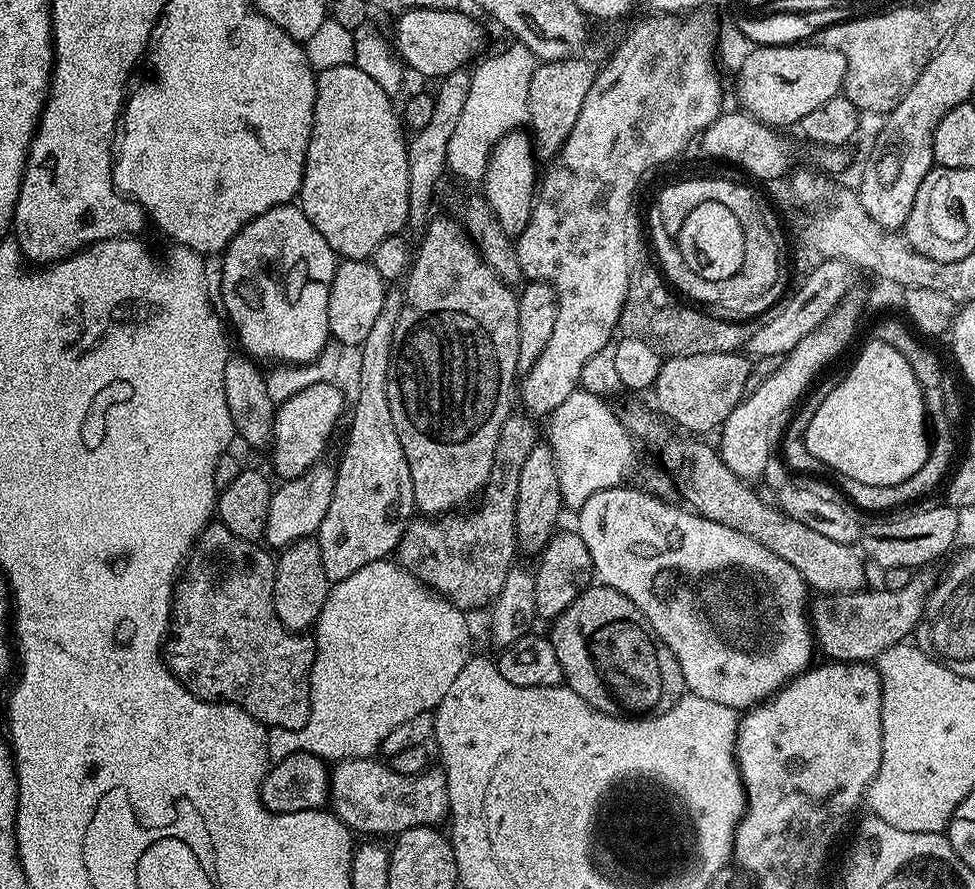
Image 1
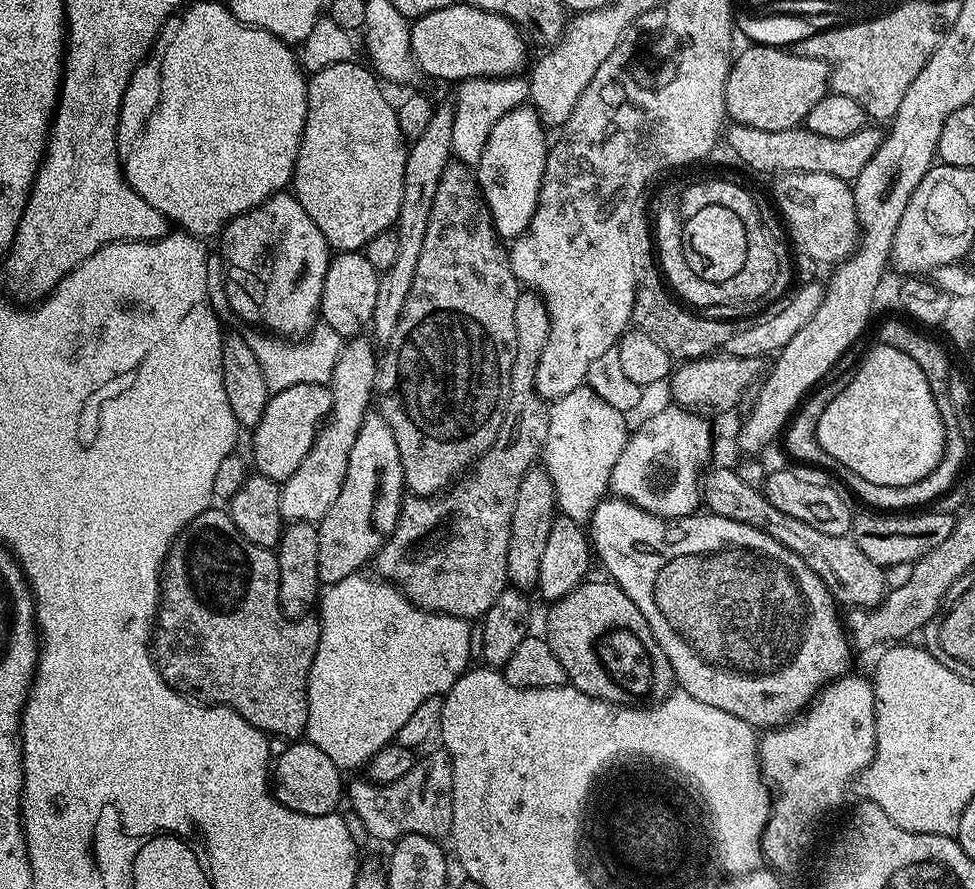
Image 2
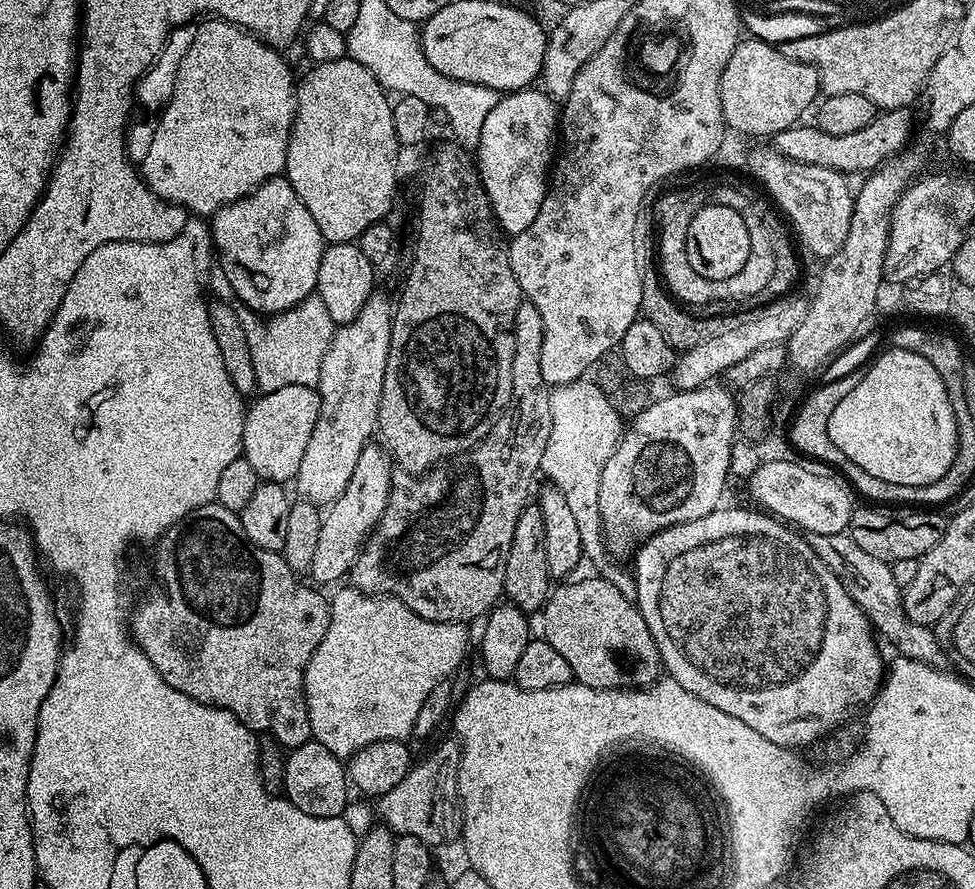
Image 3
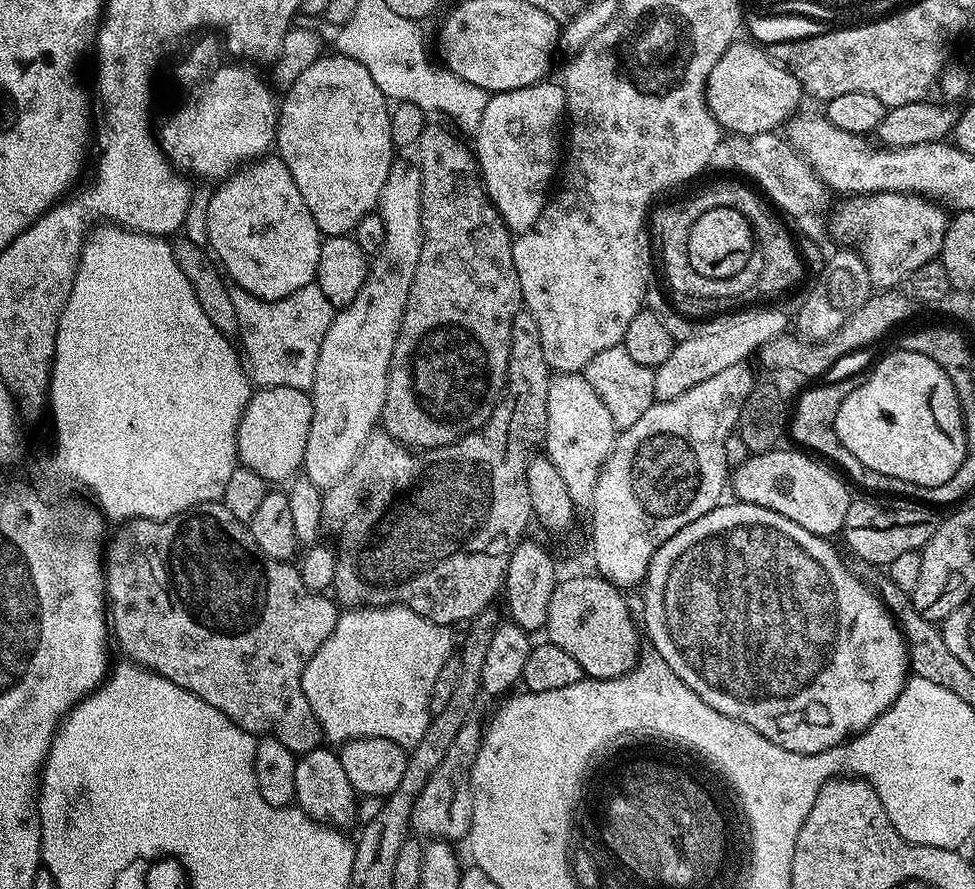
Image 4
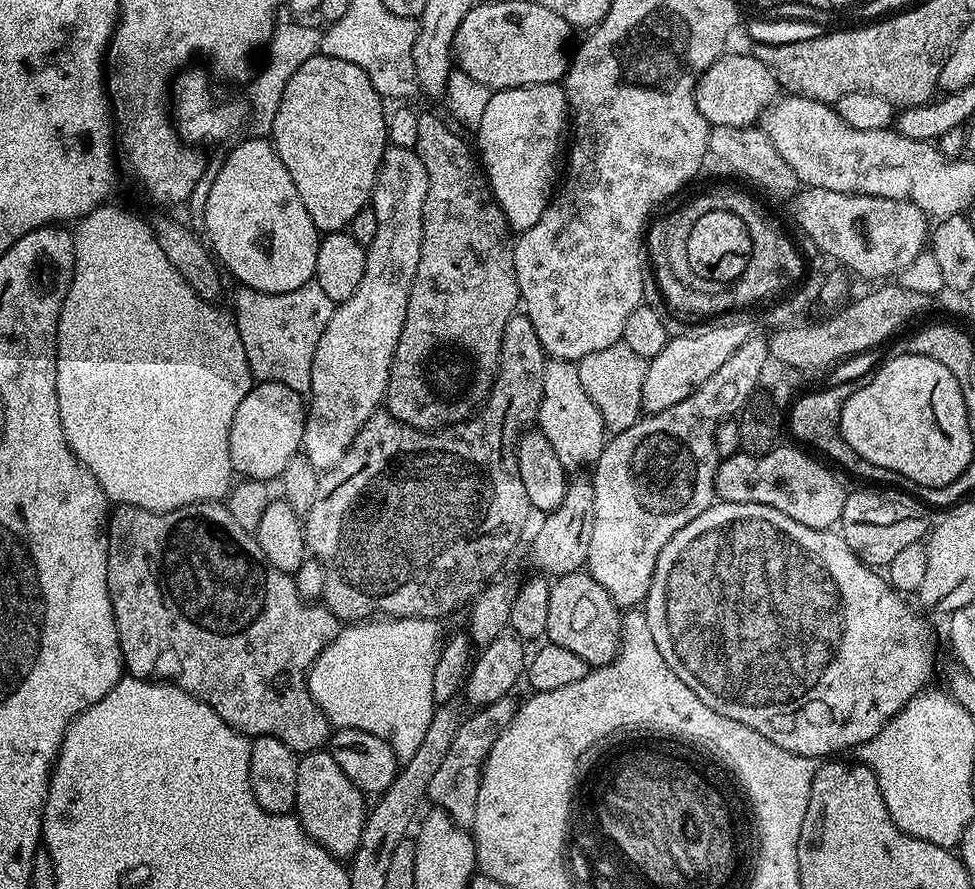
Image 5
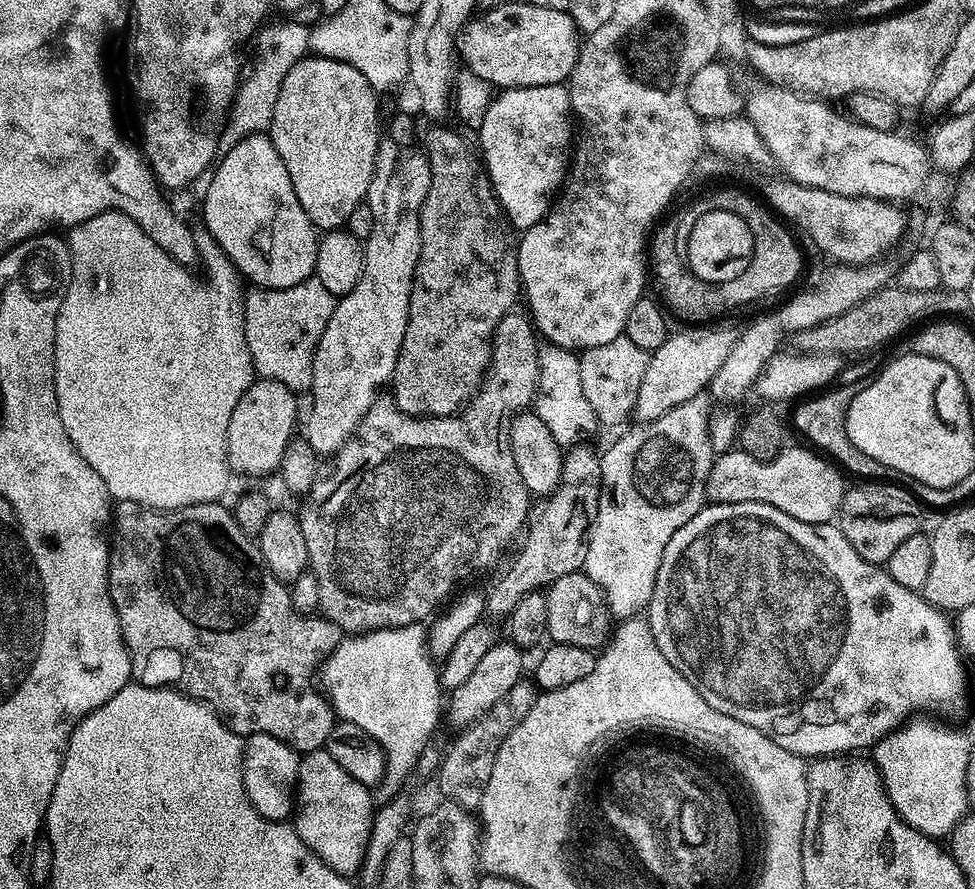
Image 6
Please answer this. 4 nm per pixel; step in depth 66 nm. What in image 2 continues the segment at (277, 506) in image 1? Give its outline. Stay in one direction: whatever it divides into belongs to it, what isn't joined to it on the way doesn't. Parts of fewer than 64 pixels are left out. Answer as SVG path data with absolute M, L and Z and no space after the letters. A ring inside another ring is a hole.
M349 339L346 346L341 347L330 381L332 411L316 433L316 441L310 446L306 458L302 458L302 466L298 466L298 470L294 470L294 474L290 474L290 478L280 484L281 521L293 524L303 520L323 520L330 506L334 506L334 498L338 498L342 490L346 466L350 462L350 449L354 447L354 438L358 438L358 430L370 410L371 404L368 403L371 400L373 403L378 375L378 352L376 356L371 339L364 339Z

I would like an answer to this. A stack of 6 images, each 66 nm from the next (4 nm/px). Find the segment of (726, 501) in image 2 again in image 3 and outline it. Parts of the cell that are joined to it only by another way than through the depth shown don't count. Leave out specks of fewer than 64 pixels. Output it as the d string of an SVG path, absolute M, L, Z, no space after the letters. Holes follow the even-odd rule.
M807 533L808 544L822 558L828 569L842 581L844 589L854 598L856 605L867 614L873 629L890 640L896 646L899 656L922 662L932 667L945 667L947 656L937 638L935 631L927 624L910 622L905 614L903 591L894 581L894 574L889 561L867 554L849 533L830 534Z

